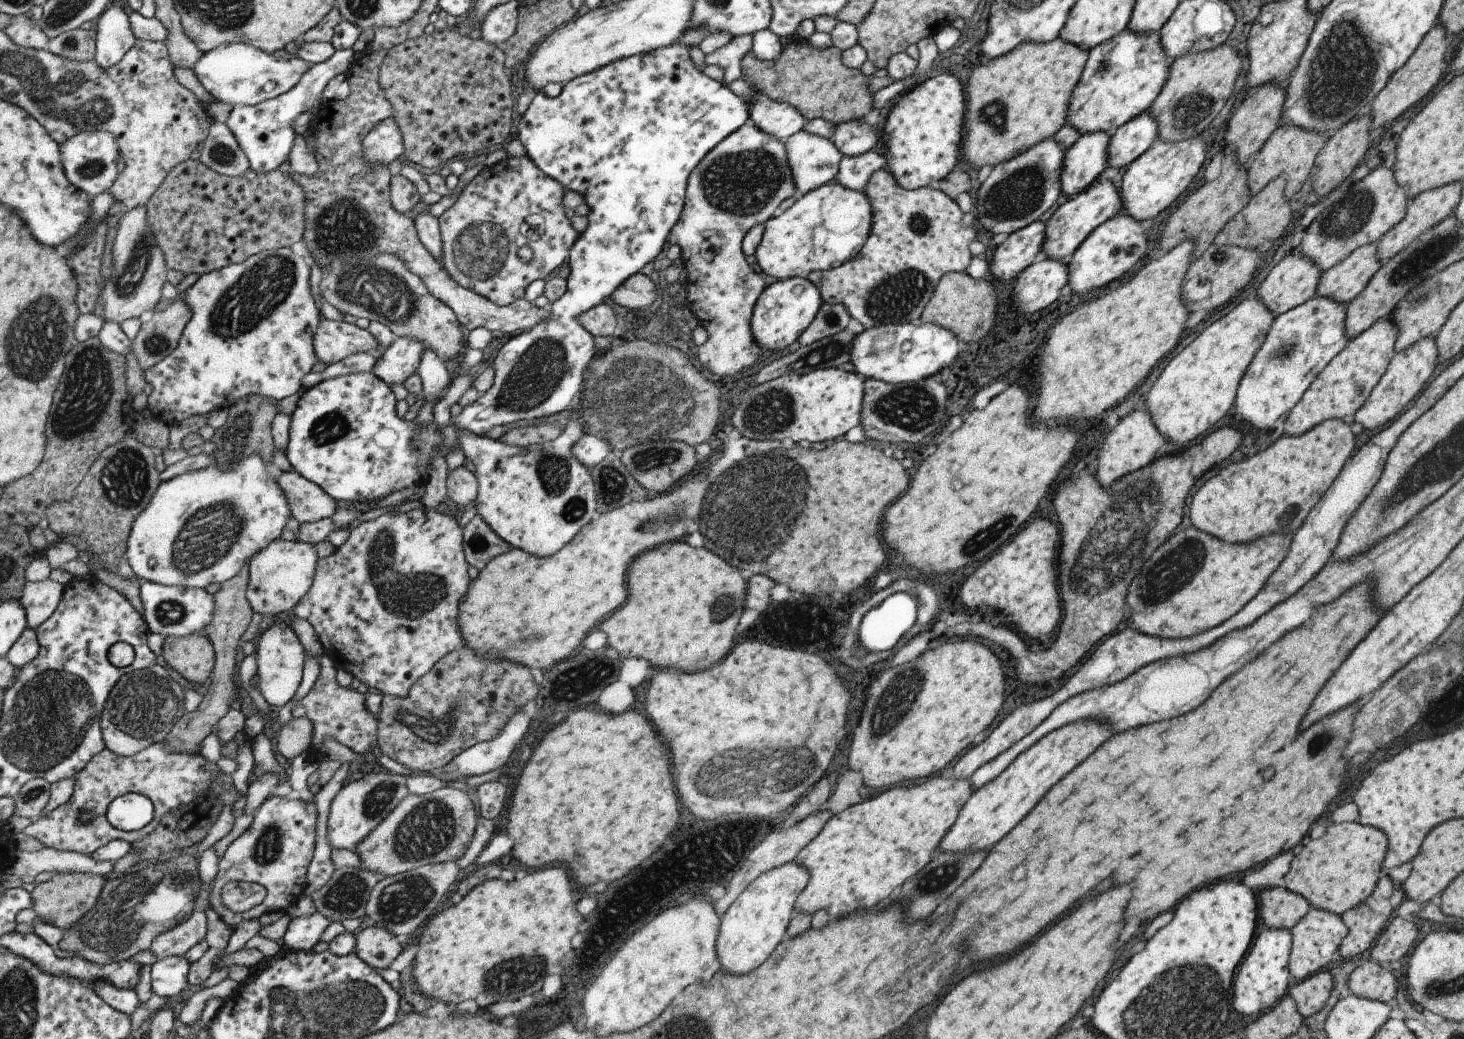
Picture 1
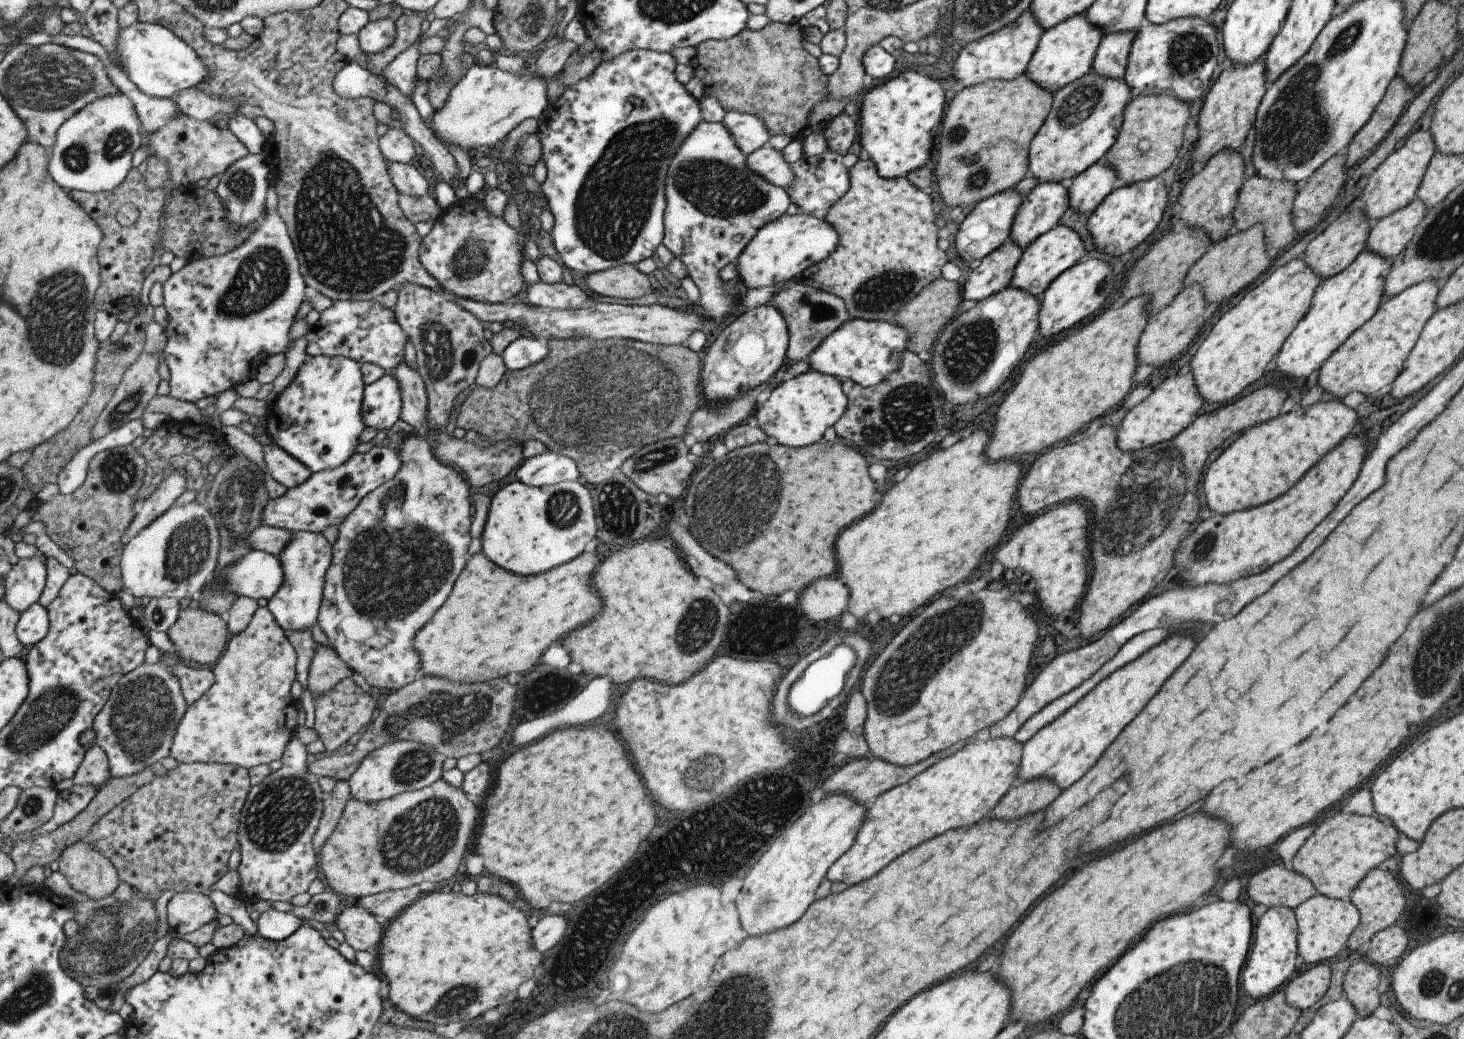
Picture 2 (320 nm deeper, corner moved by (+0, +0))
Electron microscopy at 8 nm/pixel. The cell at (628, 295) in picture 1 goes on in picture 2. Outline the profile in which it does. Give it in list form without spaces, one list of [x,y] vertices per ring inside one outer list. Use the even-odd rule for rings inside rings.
[[[618,265],[585,276],[589,290],[595,294],[631,300],[650,292],[647,276],[635,265]]]

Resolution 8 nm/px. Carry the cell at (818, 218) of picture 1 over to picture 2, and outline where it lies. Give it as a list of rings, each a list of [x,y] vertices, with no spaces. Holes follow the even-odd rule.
[[[803,212],[793,216],[784,213],[757,230],[736,259],[735,270],[747,289],[781,285],[791,278],[798,278],[803,270],[825,260],[837,248],[837,240],[839,236],[828,221]]]

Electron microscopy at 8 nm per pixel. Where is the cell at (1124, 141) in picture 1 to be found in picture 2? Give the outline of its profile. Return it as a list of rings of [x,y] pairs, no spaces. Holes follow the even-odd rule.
[[[1101,158],[1068,181],[1069,213],[1072,210],[1085,214],[1095,211],[1101,200],[1120,185],[1113,168],[1105,162],[1105,158]]]

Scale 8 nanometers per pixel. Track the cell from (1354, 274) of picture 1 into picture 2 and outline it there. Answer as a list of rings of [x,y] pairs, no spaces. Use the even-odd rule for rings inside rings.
[[[1414,199],[1405,208],[1372,223],[1363,250],[1375,252],[1385,260],[1397,256],[1401,248],[1411,240],[1417,224],[1426,212],[1425,206]]]

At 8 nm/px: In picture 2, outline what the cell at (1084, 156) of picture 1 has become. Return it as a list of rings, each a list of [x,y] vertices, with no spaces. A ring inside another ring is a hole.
[[[1039,182],[1021,200],[1011,224],[1009,240],[1025,249],[1037,236],[1048,232],[1060,220],[1068,218],[1067,183]]]

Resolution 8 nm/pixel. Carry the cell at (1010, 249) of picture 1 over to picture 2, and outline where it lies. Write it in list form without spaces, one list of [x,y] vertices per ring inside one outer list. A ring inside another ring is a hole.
[[[1007,240],[993,252],[981,258],[979,266],[971,270],[962,289],[962,300],[980,302],[1009,286],[1013,268],[1021,258],[1023,248]]]

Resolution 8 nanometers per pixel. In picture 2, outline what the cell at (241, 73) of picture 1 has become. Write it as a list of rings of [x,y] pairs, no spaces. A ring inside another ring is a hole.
[[[137,22],[125,30],[119,30],[117,52],[127,77],[137,88],[149,96],[169,98],[187,88],[199,87],[213,76],[214,69],[191,45],[187,45],[177,34],[159,24]]]

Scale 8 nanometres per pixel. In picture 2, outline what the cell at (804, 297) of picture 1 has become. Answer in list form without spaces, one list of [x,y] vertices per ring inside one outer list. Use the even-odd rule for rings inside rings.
[[[773,304],[745,310],[715,334],[715,340],[700,356],[699,378],[703,398],[709,404],[715,404],[717,400],[729,401],[729,398],[743,396],[747,390],[753,390],[755,386],[770,380],[783,364],[788,338],[785,318],[781,316],[779,308],[773,308]]]

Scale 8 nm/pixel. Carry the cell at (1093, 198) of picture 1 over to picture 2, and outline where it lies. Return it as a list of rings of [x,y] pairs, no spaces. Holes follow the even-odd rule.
[[[1063,220],[1055,224],[1048,232],[1037,236],[1032,244],[1029,244],[1021,254],[1017,266],[1013,268],[1013,276],[1009,286],[1019,288],[1033,295],[1041,296],[1042,293],[1061,275],[1061,272],[1074,266],[1085,255],[1085,250],[1080,236],[1073,229],[1064,226]]]

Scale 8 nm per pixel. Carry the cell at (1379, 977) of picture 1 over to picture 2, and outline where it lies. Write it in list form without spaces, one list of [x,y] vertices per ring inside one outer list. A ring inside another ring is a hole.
[[[1358,960],[1355,964],[1349,966],[1349,970],[1343,978],[1343,998],[1353,1006],[1357,1018],[1366,1018],[1372,1015],[1375,1008],[1379,1006],[1379,992],[1377,985],[1379,984],[1380,972],[1372,963],[1365,960]]]

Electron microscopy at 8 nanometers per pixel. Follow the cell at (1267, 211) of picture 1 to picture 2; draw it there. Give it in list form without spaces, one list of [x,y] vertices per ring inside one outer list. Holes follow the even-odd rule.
[[[1253,224],[1245,231],[1233,229],[1230,234],[1207,248],[1200,259],[1196,260],[1183,280],[1183,287],[1189,284],[1201,286],[1205,302],[1209,304],[1221,303],[1222,300],[1227,302],[1230,297],[1243,290],[1245,286],[1249,286],[1259,274],[1268,269],[1274,256],[1265,248],[1265,236],[1261,224]]]

